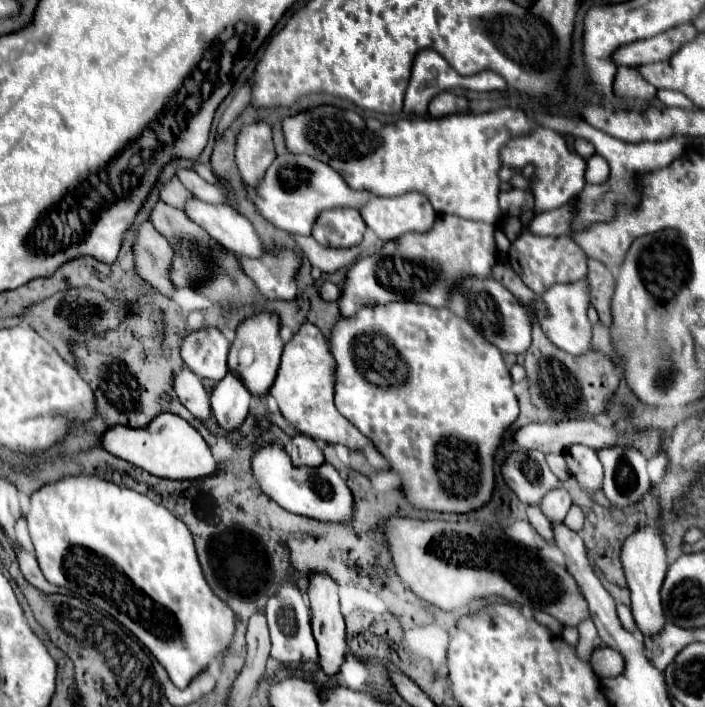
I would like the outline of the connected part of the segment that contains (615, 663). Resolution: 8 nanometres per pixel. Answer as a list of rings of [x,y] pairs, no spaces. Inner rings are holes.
[[[596,646],[594,648],[594,674],[598,678],[606,678],[614,674],[618,676],[618,672],[622,672],[622,658],[618,656],[618,652],[606,646]]]

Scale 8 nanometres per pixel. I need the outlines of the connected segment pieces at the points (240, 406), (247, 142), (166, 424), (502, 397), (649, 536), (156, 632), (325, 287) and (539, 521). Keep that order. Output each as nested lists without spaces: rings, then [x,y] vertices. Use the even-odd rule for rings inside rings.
[[[228,372],[212,392],[212,412],[218,426],[226,432],[238,430],[248,414],[250,400],[252,396],[244,384],[232,372]]]
[[[264,122],[244,126],[236,142],[236,162],[240,168],[242,180],[250,188],[256,188],[260,184],[274,158],[276,158],[276,152],[272,144],[270,126]]]
[[[170,412],[158,414],[150,422],[150,428],[142,428],[142,430],[110,428],[110,432],[106,432],[106,436],[102,438],[102,446],[110,454],[136,464],[158,478],[196,480],[196,478],[214,476],[218,472],[218,462],[214,460],[202,434],[194,426],[190,426],[184,418]]]
[[[390,302],[362,308],[358,316],[342,318],[332,330],[330,348],[336,358],[338,412],[370,438],[378,452],[386,456],[390,468],[402,476],[402,488],[412,506],[464,514],[490,500],[494,488],[494,452],[500,446],[504,430],[518,416],[512,378],[504,366],[502,352],[498,352],[494,344],[450,308]]]
[[[658,526],[640,528],[624,542],[622,564],[628,578],[628,588],[632,592],[632,616],[634,616],[636,628],[642,638],[654,638],[664,630],[664,624],[666,624],[666,618],[662,612],[660,588],[664,582],[668,560],[666,560],[666,550],[664,550],[664,542],[660,538]]]
[[[68,476],[32,494],[26,520],[44,578],[54,586],[94,602],[124,624],[166,668],[178,688],[186,688],[196,676],[206,672],[212,662],[224,658],[234,638],[236,616],[210,592],[194,552],[192,534],[168,508],[140,492],[96,476]]]
[[[324,282],[320,288],[320,296],[324,300],[338,300],[342,296],[342,286],[338,286],[334,282]]]
[[[528,506],[526,508],[528,510],[528,518],[530,518],[530,524],[546,538],[546,540],[554,540],[552,538],[552,530],[550,530],[550,522],[546,520],[546,516],[542,514],[542,510],[540,510],[540,506]]]

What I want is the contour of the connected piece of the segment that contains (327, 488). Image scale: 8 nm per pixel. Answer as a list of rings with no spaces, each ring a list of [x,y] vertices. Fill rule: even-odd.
[[[274,442],[266,448],[260,448],[252,456],[252,472],[260,488],[274,502],[294,514],[302,514],[330,524],[348,524],[354,518],[354,496],[338,470],[330,464],[322,464],[318,468],[294,468],[282,446]]]

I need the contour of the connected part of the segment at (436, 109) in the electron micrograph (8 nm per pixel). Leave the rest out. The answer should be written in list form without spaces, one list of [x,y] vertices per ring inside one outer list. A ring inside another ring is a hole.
[[[450,92],[438,94],[430,102],[430,108],[428,108],[428,114],[432,118],[442,118],[442,116],[448,116],[448,114],[458,114],[458,112],[470,112],[468,100],[460,98],[460,96],[454,96]]]

